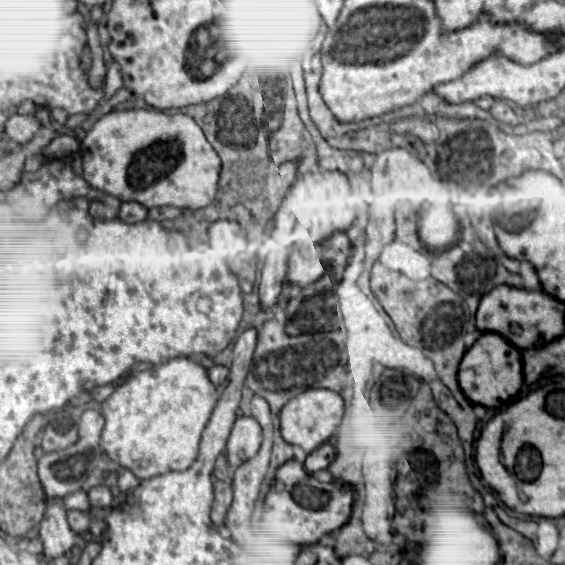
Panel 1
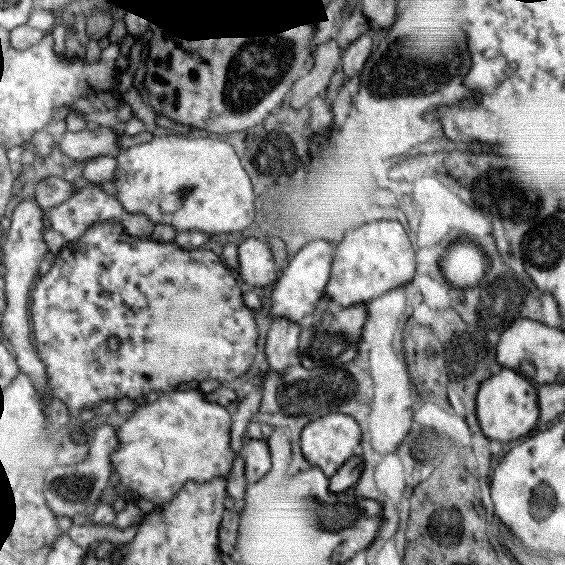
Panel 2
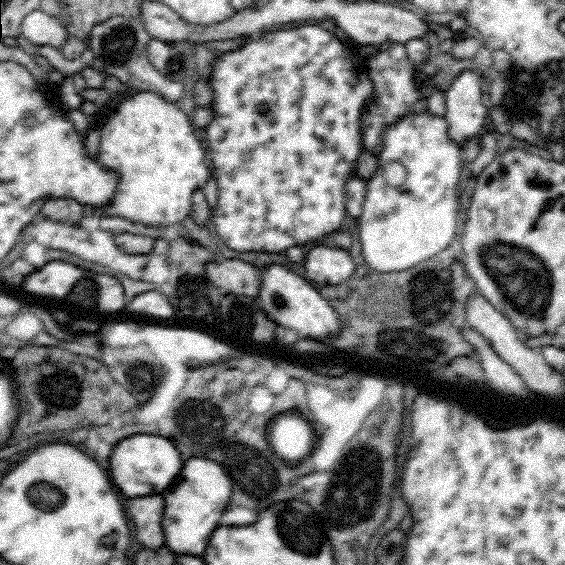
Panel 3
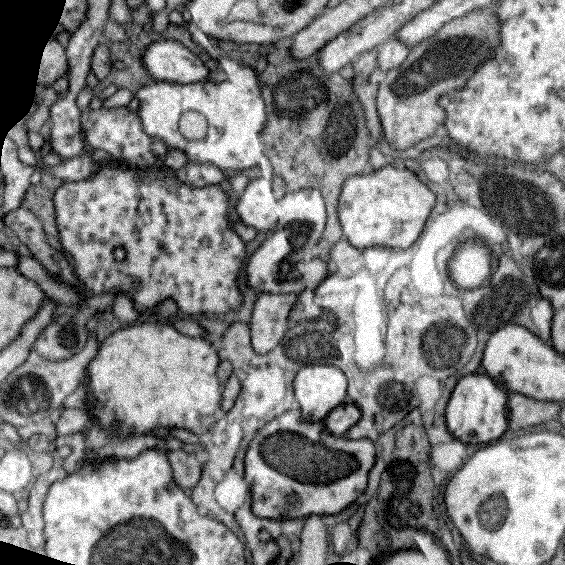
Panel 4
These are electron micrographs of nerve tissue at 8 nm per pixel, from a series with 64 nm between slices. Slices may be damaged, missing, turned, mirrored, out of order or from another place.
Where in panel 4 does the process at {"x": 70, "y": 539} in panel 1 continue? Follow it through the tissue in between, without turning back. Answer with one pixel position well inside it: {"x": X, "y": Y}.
{"x": 12, "y": 474}

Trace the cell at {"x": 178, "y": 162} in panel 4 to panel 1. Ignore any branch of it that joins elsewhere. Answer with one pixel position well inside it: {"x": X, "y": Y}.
{"x": 131, "y": 213}

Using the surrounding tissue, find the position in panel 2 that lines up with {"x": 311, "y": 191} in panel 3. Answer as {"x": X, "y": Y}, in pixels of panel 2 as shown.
{"x": 185, "y": 288}

